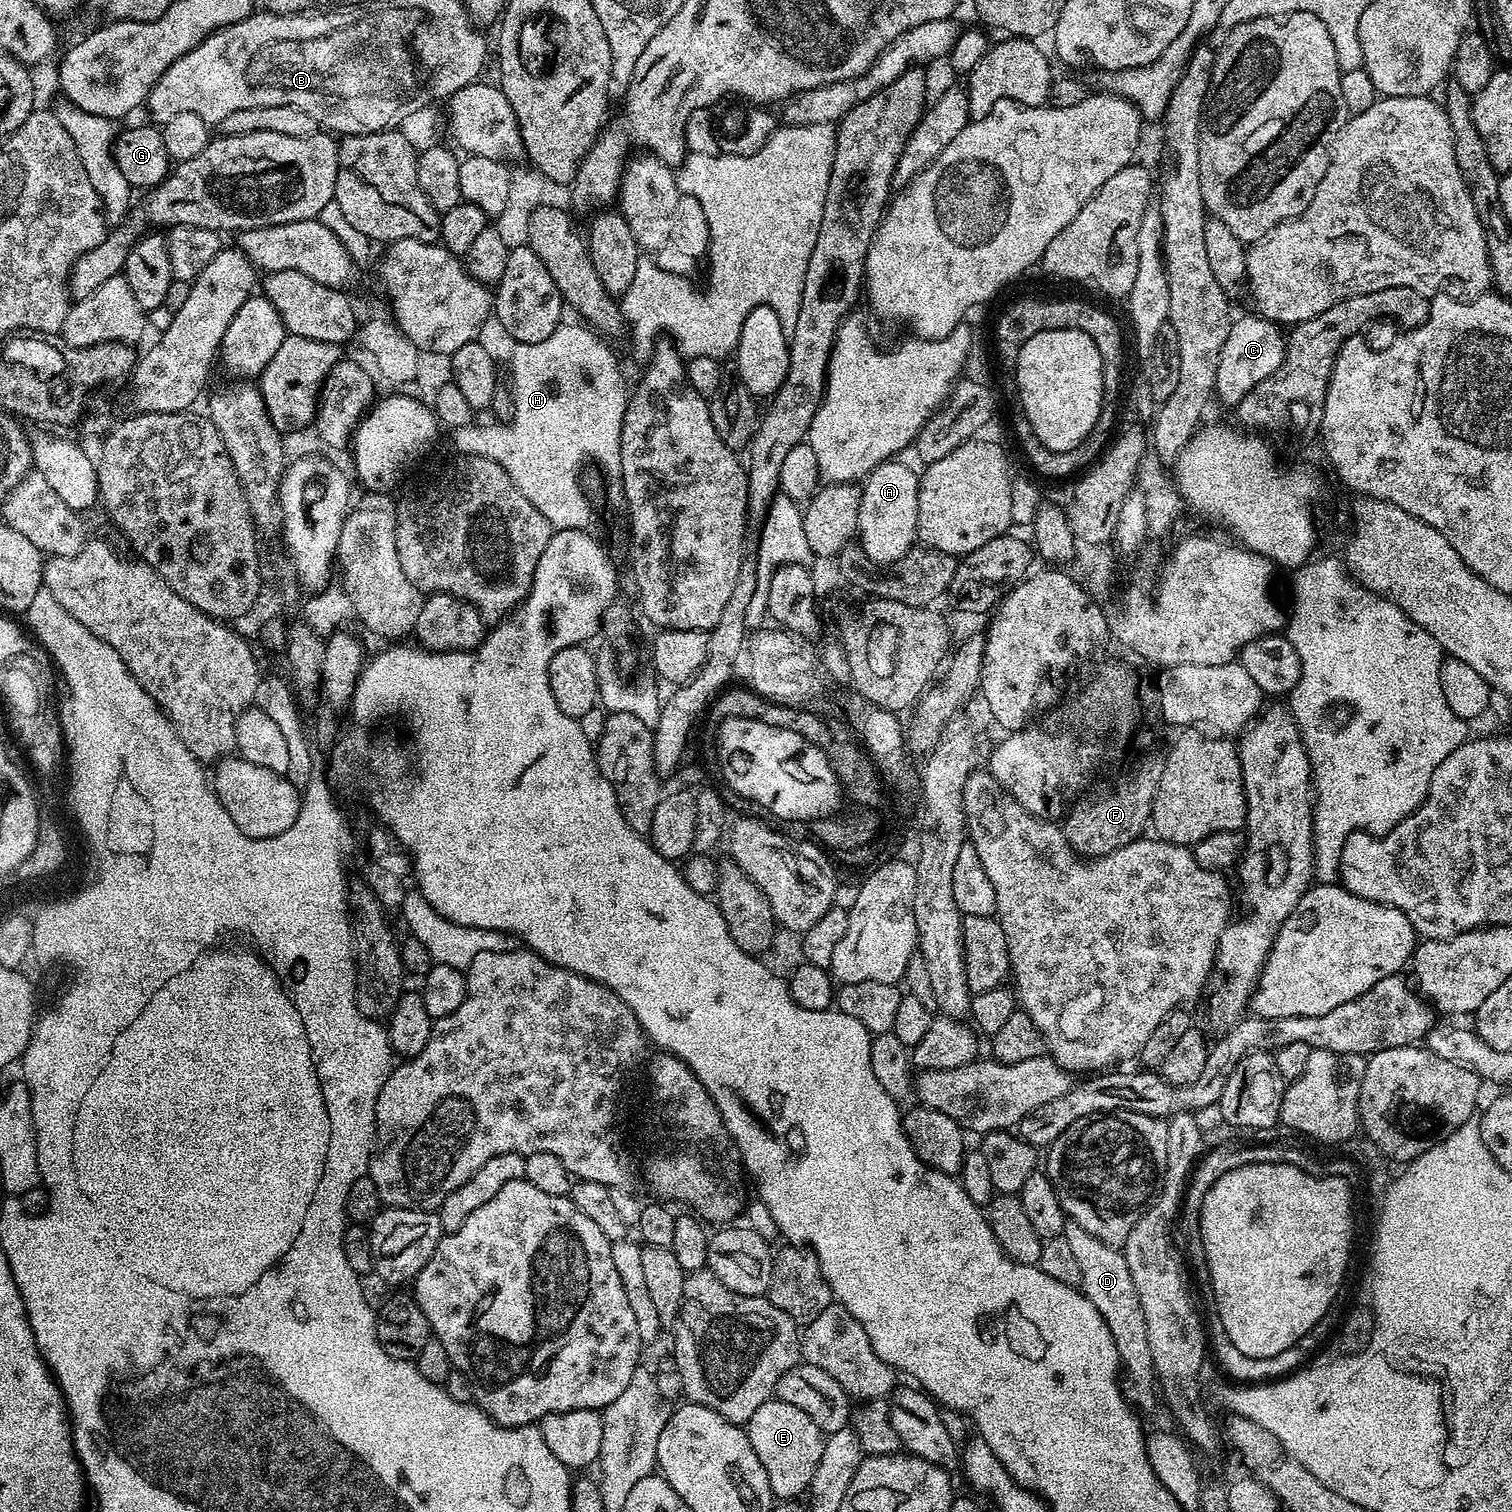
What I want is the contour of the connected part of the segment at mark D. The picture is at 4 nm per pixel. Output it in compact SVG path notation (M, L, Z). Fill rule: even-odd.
M1071 1220L1065 1223L1063 1237L1069 1243L1074 1258L1077 1259L1081 1292L1093 1303L1098 1314L1101 1314L1118 1348L1124 1399L1139 1413L1150 1414L1156 1408L1156 1400L1158 1404L1155 1368L1146 1337L1145 1316L1141 1312L1141 1303L1138 1302L1134 1280L1130 1275L1130 1268L1123 1251L1094 1238L1083 1230L1082 1226Z

